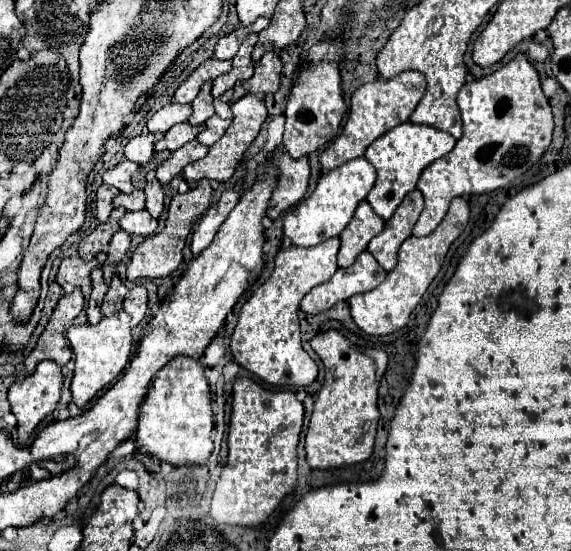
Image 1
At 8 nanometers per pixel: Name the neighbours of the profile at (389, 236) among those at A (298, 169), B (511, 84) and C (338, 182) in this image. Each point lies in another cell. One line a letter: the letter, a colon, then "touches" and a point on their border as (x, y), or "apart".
A: apart
B: touches (422, 208)
C: apart

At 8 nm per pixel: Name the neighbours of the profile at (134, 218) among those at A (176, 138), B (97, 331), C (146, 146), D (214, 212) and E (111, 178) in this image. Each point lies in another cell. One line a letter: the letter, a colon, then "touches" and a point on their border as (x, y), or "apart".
A: apart
B: apart
C: apart
D: apart
E: apart

